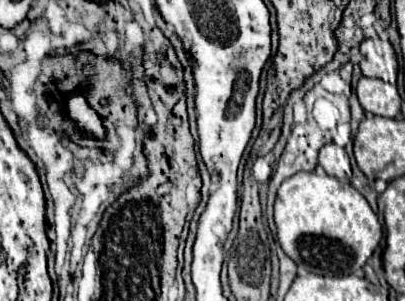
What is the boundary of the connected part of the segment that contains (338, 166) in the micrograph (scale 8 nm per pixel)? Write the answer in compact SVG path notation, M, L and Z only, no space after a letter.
M328 142L320 148L320 156L318 156L318 164L320 168L338 178L338 180L344 180L344 178L350 178L352 176L352 170L350 170L350 158L346 154L344 148L336 146L334 142Z

